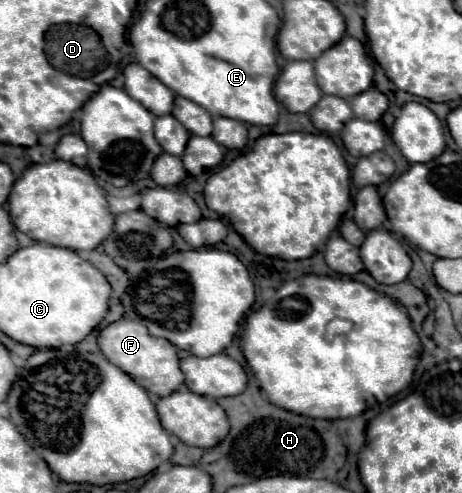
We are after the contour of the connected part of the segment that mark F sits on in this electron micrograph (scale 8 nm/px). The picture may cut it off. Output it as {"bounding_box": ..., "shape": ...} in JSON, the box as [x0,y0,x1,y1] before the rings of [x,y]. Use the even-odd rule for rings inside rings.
{"bounding_box":[98,319,184,397],"shape":[[[120,319],[116,323],[110,323],[106,329],[100,331],[98,347],[110,363],[120,367],[126,375],[130,375],[146,391],[156,393],[160,397],[176,391],[180,387],[180,383],[184,381],[184,375],[180,373],[180,367],[178,367],[176,347],[170,341],[152,337],[148,333],[148,329],[144,329],[144,325],[140,325],[136,321]]]}

